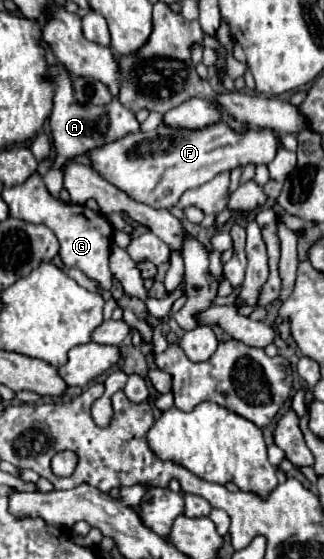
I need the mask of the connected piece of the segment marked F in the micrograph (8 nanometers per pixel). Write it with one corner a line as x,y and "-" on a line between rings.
218,120
200,130
184,130
162,124
154,132
134,132
90,150
88,158
104,180
126,192
136,202
172,208
186,190
198,188
222,172
230,172
246,164
270,164
280,146
278,134
270,128
248,128
236,132
224,120

